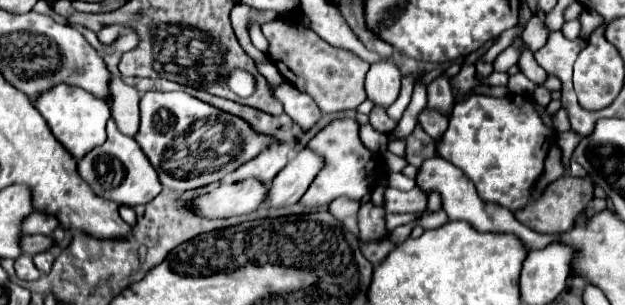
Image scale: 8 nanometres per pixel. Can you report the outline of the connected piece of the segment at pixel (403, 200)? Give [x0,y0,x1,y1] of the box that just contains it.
[386,187,428,213]

